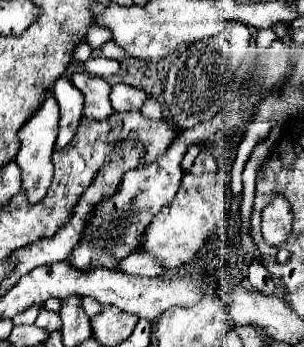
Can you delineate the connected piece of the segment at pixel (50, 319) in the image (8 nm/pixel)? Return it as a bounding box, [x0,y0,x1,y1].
[36,307,60,331]

